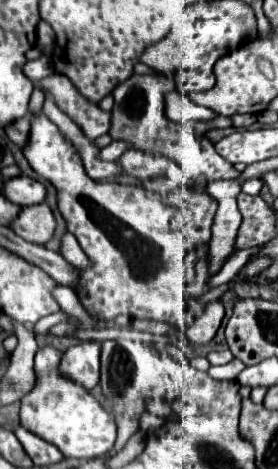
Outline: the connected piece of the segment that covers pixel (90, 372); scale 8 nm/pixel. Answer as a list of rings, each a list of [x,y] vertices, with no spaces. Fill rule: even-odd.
[[[81,342],[68,348],[60,360],[60,374],[64,378],[92,390],[100,380],[100,344]]]

